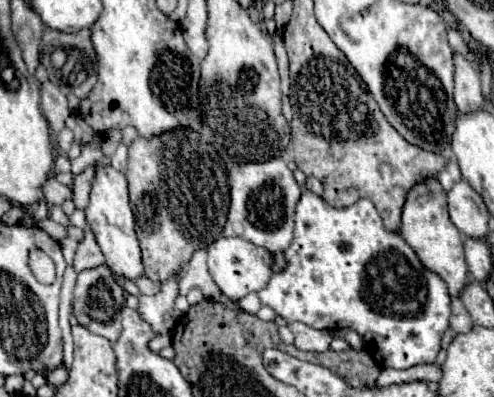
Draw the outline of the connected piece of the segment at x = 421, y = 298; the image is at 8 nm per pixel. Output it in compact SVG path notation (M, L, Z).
M310 190L302 192L294 216L294 238L284 250L286 268L274 272L268 284L258 292L260 302L290 322L304 322L312 328L340 330L352 328L368 346L376 364L382 368L406 370L418 364L432 364L440 350L442 334L450 320L450 294L446 282L428 270L416 252L398 232L388 232L376 206L360 198L352 206L334 208Z

